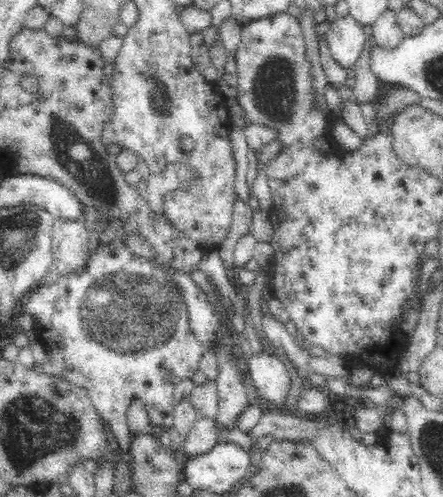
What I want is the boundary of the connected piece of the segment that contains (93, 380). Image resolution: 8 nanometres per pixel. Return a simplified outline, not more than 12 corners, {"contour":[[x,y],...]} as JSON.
{"contour":[[115,237],[21,309],[40,371],[89,389],[129,449],[203,349],[178,290]]}

